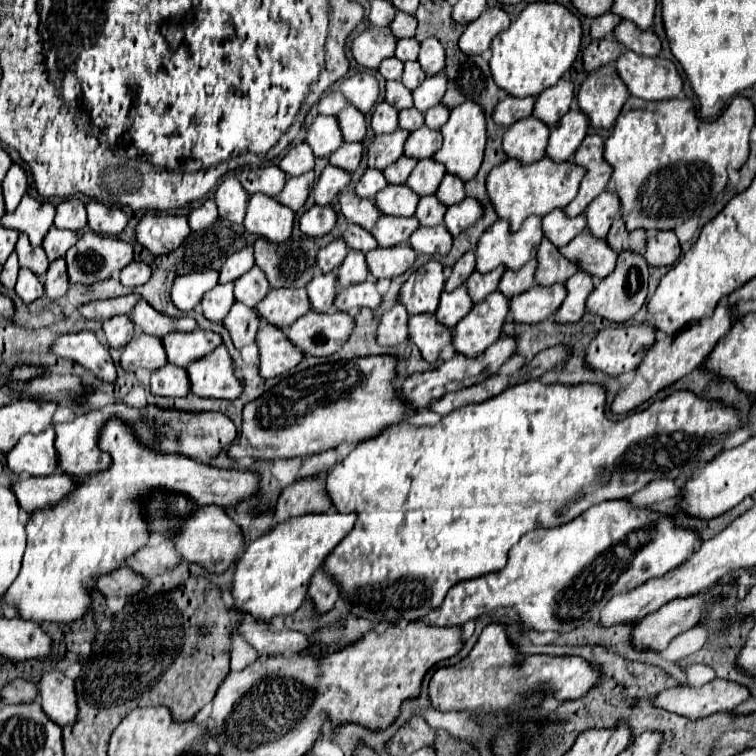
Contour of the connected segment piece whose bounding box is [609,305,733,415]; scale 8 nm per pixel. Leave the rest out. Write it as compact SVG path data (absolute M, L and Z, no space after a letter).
M717 305L715 313L709 319L699 319L695 323L689 323L683 331L673 335L673 339L667 335L657 337L657 343L647 349L647 355L639 363L633 381L615 395L613 403L609 405L611 413L627 415L627 413L635 411L639 405L643 405L647 399L657 395L661 389L665 389L665 387L673 385L675 381L679 381L681 377L689 375L693 369L697 369L709 357L715 343L731 329L731 325L733 325L731 309L727 305Z

